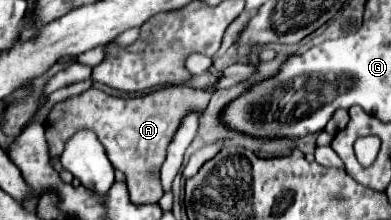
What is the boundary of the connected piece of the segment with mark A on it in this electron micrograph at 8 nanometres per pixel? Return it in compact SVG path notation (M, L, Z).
M168 85L132 99L112 97L104 91L88 89L80 95L56 103L50 109L46 117L48 153L54 159L60 157L60 153L64 151L64 143L68 141L68 137L72 137L72 133L80 129L92 129L94 133L98 133L114 169L124 171L130 189L130 201L156 203L164 193L160 185L160 165L164 163L166 147L180 127L184 113L192 109L204 109L210 101L210 95L212 91L176 85Z

